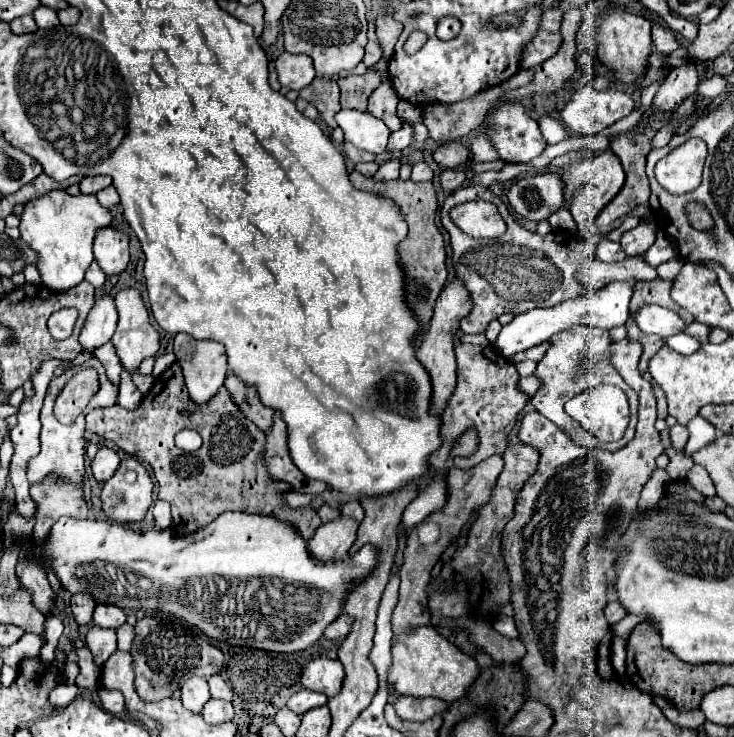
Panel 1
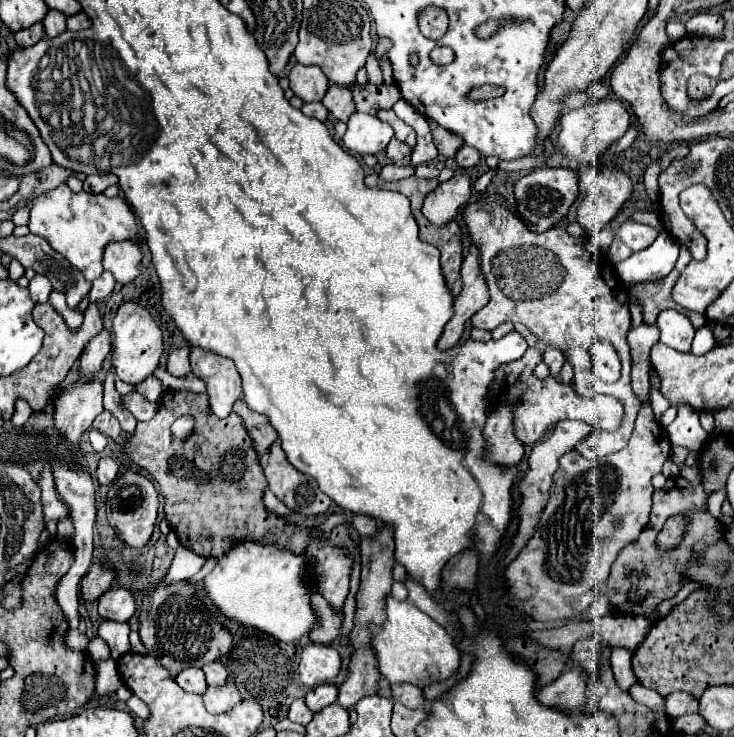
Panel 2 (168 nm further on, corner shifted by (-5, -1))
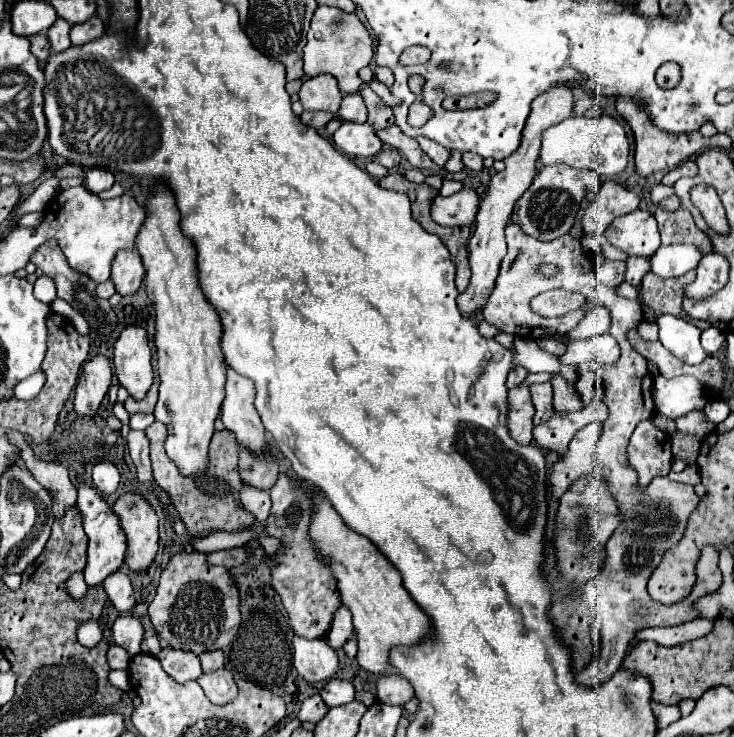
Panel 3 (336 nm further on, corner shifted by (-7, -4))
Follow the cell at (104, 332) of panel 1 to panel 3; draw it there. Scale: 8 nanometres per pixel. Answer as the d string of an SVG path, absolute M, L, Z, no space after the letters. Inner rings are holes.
M93 356L83 364L75 388L75 412L81 416L95 416L103 396L111 386L111 364L105 356Z

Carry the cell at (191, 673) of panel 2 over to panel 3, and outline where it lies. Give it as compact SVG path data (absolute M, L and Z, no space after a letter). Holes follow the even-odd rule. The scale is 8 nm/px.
M167 648L159 654L159 662L161 662L163 670L179 684L185 684L189 680L197 680L203 674L199 658L191 652Z

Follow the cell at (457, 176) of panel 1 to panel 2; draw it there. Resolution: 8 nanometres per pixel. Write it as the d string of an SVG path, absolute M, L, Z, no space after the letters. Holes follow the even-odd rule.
M457 173L451 181L441 183L423 203L423 215L433 225L447 225L471 199L471 179L467 173Z

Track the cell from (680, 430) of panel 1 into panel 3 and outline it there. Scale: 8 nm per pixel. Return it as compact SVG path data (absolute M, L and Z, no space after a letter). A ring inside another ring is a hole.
M657 376L653 382L653 398L655 410L671 420L677 420L693 410L703 410L707 404L703 384L693 376Z

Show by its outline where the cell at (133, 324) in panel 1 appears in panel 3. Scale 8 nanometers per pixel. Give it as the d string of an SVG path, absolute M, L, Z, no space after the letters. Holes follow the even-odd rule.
M127 326L113 344L113 370L129 396L141 400L153 384L151 346L143 326Z

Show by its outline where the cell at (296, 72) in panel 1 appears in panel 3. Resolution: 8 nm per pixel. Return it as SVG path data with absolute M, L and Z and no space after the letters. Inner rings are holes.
M327 74L307 78L299 90L299 100L301 100L303 108L311 110L311 112L325 110L325 112L337 114L341 98L343 98L343 94L337 88L337 80Z

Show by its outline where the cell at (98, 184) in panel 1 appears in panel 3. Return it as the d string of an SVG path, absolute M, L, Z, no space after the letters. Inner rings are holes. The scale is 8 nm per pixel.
M93 168L93 170L85 172L85 188L91 190L93 194L99 194L99 192L111 188L113 182L115 182L115 176L109 170Z

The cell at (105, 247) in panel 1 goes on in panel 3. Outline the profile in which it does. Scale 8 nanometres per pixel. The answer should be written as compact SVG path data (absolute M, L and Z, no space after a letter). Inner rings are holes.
M137 250L117 252L117 256L113 260L113 272L111 272L115 290L121 296L133 294L139 290L143 278L145 278L145 268L143 268L139 252Z

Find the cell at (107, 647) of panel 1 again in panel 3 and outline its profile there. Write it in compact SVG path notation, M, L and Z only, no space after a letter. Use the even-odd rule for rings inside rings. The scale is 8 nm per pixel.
M123 614L119 616L115 622L113 622L113 628L111 628L111 640L125 648L129 652L129 656L135 656L141 652L139 644L141 644L141 638L143 638L143 626L141 622L131 616L131 614Z

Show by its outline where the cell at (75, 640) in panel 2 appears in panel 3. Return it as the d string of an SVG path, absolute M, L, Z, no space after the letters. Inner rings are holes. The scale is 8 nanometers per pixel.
M89 620L89 622L85 622L85 624L79 626L77 638L79 638L79 642L83 646L97 646L97 642L103 638L103 634L101 634L99 624L95 620Z

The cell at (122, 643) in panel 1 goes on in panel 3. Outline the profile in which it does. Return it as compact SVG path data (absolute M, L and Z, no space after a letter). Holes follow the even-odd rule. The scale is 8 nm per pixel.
M157 636L143 638L143 644L141 644L141 652L143 652L143 654L159 656L159 650L161 650L161 644L159 644L159 638L157 638Z

